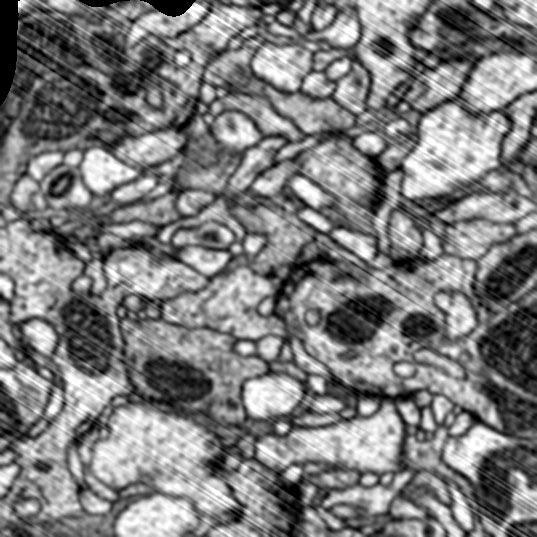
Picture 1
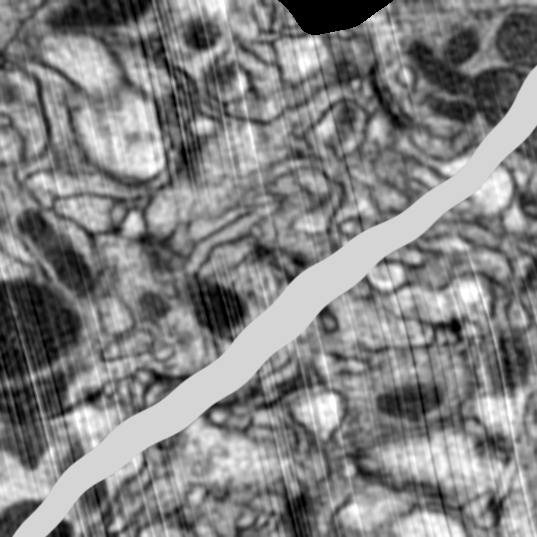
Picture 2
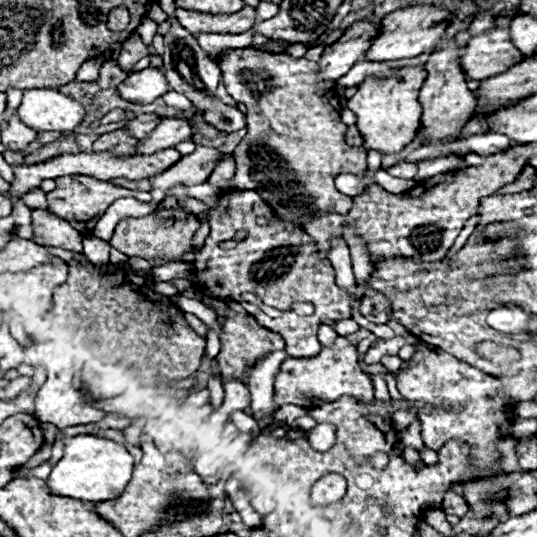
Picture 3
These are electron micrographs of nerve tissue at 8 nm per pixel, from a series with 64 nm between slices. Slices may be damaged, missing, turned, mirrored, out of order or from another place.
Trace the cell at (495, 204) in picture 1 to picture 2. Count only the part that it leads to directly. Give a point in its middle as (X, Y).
(65, 185)

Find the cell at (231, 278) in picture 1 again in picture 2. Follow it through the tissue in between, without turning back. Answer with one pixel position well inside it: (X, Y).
(363, 324)

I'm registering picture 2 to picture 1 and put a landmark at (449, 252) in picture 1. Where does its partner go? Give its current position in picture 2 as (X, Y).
(117, 227)

